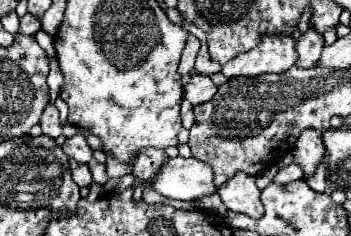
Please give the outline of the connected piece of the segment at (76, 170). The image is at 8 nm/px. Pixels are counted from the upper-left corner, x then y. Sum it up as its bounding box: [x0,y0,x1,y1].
[70,160,92,188]

